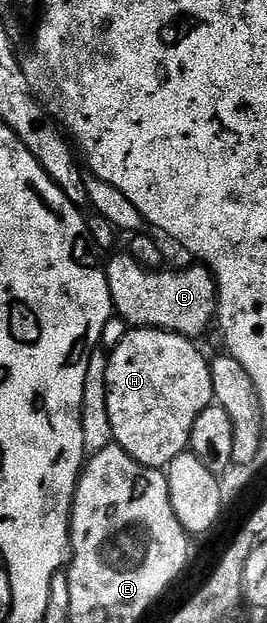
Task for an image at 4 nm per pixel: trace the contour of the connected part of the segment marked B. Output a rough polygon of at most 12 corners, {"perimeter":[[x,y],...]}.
{"perimeter":[[106,261],[115,316],[200,339],[216,283],[199,263]]}

